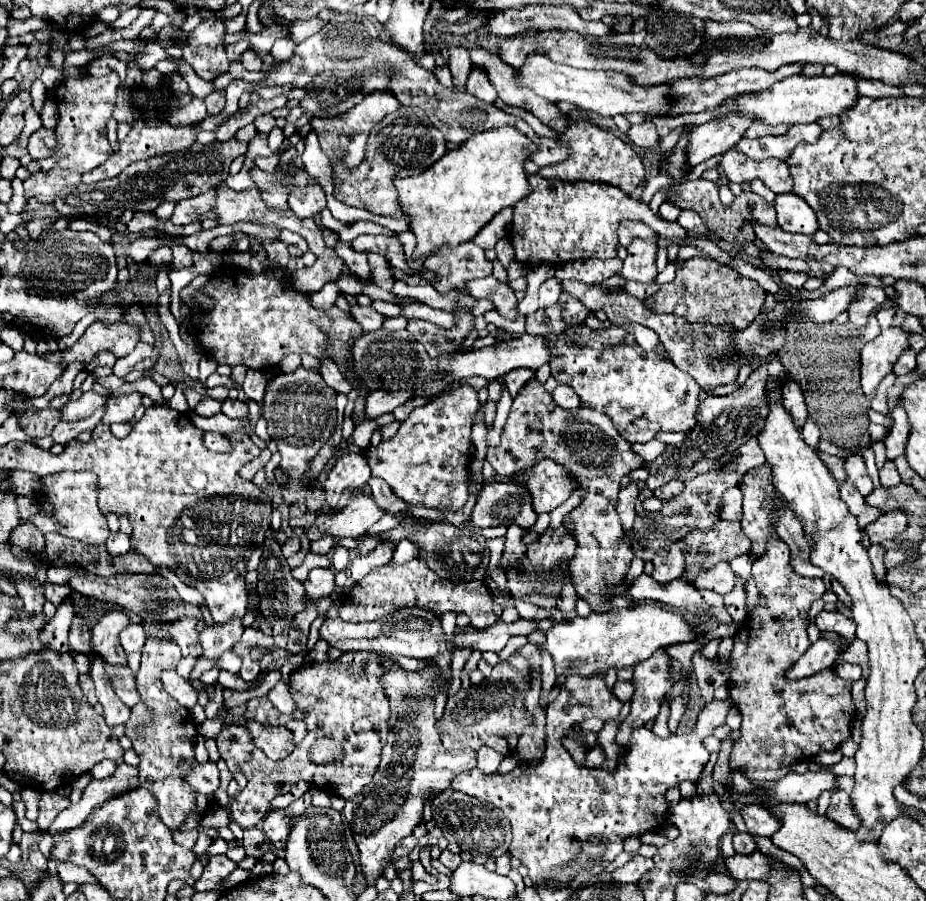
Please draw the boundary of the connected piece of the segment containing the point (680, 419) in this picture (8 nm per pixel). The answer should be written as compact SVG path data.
M552 305L526 315L526 331L554 341L556 359L550 363L550 369L556 381L570 385L584 405L606 413L624 439L646 443L662 431L688 433L696 425L700 387L690 375L676 369L670 361L662 361L658 351L654 359L640 345L624 343L624 347L608 347L608 351L572 349L558 339L566 331L560 311L560 305Z

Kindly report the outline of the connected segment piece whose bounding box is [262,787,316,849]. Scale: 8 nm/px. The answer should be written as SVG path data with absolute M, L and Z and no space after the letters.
M310 787L300 799L296 799L294 803L290 803L286 809L274 809L266 815L264 823L262 823L262 831L266 833L268 841L276 847L276 849L284 849L286 841L290 837L292 831L292 817L296 813L304 813L308 805L312 805L312 793L316 791L316 787Z

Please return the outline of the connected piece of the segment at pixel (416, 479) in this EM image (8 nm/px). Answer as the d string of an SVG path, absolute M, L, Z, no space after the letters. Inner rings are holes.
M458 385L444 393L442 397L416 407L408 419L400 423L398 433L390 441L382 441L378 447L370 447L366 453L366 461L372 469L374 477L382 477L388 481L392 491L402 497L406 503L424 503L428 507L440 507L440 509L460 509L468 499L468 463L472 459L470 453L470 427L472 419L478 413L480 401L478 391L472 385Z

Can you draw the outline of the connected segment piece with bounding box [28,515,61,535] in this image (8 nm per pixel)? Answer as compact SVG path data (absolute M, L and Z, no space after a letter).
M33 515L31 516L28 521L34 523L36 528L45 535L49 532L59 532L61 526L57 523L54 523L51 519L41 515Z

